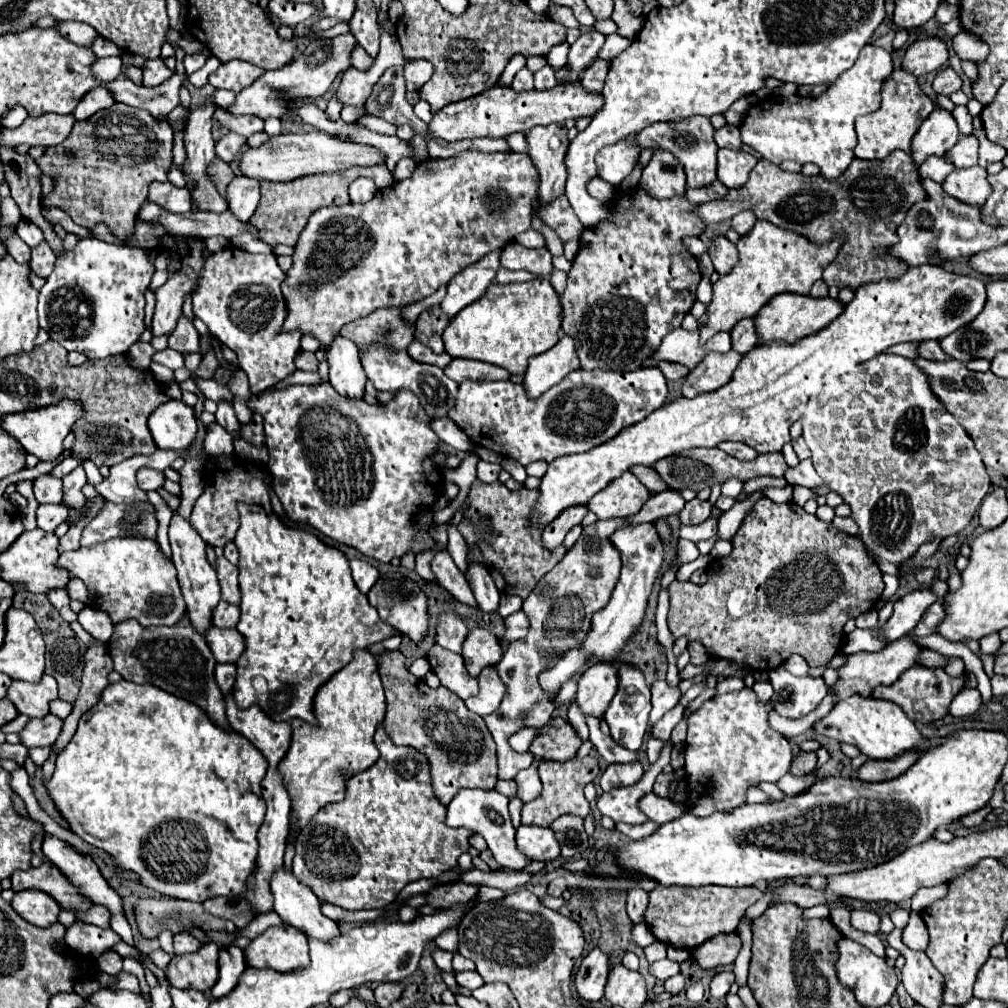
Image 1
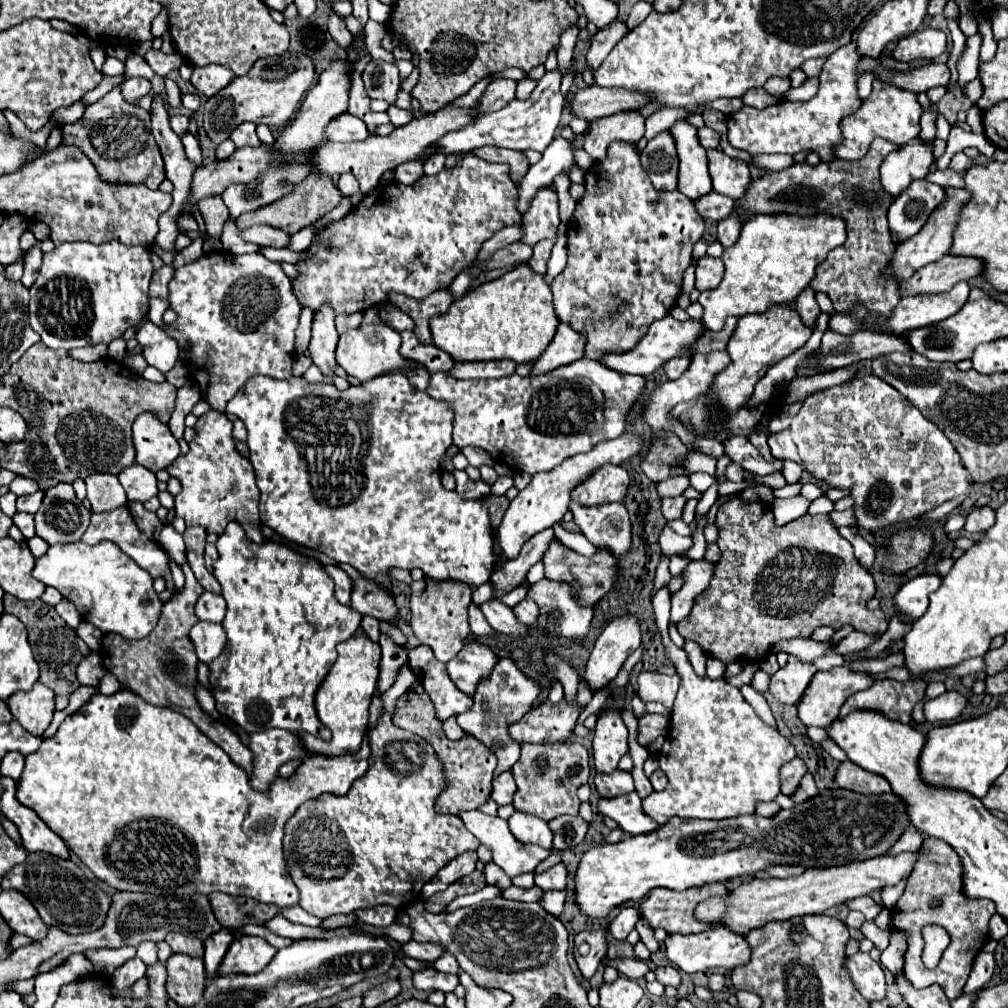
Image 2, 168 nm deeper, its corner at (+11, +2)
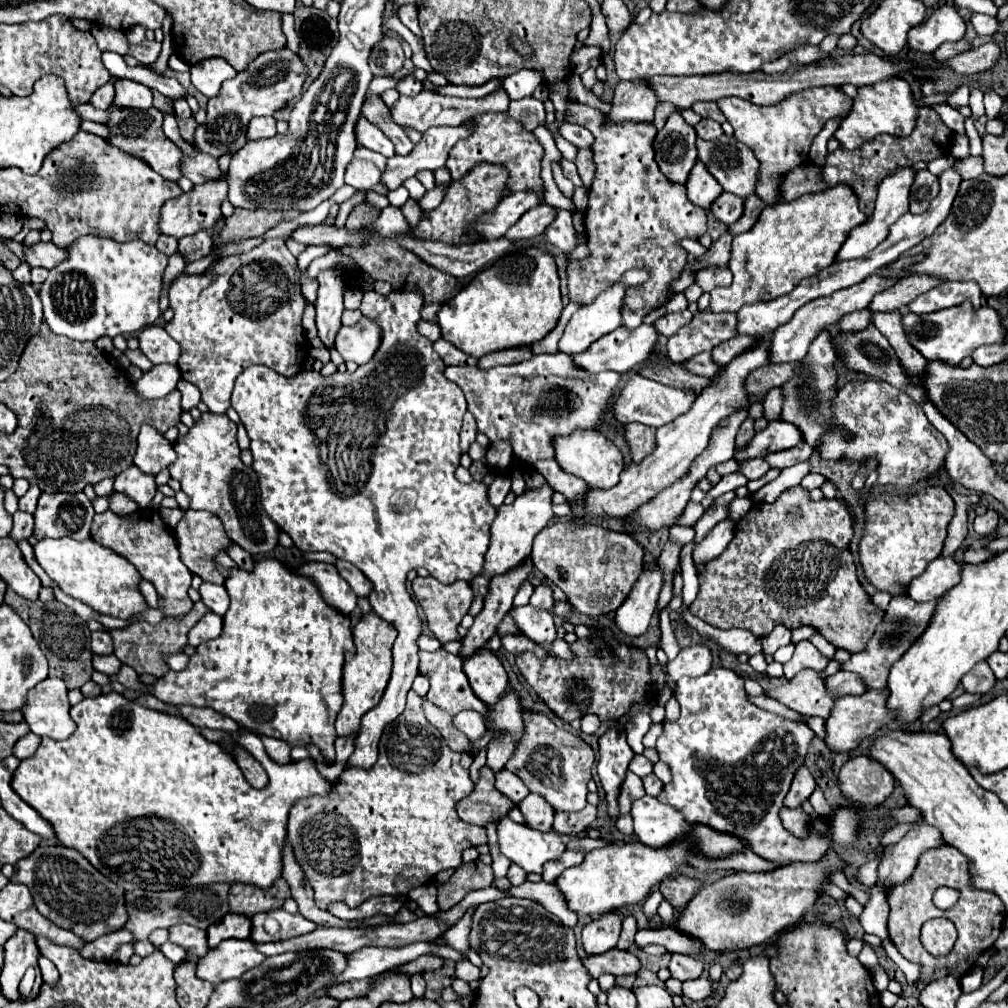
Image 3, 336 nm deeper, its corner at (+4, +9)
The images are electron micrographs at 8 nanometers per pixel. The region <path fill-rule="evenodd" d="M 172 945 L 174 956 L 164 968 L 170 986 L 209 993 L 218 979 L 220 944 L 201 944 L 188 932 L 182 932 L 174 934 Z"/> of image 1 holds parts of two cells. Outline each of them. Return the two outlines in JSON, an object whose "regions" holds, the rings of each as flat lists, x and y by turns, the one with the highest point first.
{"regions":[[[188,932,176,933,173,936,174,955,191,954,201,947,200,941]],[[202,943,198,951,191,954,174,955,171,962,164,968,167,982,178,989,191,989,209,993,218,979,218,959,220,944]]]}

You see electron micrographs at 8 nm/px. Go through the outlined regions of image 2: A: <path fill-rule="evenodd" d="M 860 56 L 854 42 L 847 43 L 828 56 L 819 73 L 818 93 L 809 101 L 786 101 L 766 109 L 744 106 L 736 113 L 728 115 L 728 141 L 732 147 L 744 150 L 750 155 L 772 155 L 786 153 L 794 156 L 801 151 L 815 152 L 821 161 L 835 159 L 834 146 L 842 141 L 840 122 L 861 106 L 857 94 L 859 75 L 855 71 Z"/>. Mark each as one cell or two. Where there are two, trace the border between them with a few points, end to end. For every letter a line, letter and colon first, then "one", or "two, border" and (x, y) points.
A: one

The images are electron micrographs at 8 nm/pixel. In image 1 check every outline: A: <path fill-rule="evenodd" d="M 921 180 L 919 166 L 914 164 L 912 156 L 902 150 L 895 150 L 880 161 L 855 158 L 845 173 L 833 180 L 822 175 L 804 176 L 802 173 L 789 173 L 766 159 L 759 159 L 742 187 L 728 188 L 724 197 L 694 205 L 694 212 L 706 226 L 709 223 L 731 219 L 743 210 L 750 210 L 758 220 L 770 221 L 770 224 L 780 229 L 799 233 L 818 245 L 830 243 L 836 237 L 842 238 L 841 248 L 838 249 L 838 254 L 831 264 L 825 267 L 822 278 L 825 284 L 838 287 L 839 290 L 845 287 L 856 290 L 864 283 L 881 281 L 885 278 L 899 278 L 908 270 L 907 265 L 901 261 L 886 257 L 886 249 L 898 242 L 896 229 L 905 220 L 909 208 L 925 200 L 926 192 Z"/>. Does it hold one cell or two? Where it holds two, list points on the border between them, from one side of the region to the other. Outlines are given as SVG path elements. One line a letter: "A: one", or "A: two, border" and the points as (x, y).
A: one

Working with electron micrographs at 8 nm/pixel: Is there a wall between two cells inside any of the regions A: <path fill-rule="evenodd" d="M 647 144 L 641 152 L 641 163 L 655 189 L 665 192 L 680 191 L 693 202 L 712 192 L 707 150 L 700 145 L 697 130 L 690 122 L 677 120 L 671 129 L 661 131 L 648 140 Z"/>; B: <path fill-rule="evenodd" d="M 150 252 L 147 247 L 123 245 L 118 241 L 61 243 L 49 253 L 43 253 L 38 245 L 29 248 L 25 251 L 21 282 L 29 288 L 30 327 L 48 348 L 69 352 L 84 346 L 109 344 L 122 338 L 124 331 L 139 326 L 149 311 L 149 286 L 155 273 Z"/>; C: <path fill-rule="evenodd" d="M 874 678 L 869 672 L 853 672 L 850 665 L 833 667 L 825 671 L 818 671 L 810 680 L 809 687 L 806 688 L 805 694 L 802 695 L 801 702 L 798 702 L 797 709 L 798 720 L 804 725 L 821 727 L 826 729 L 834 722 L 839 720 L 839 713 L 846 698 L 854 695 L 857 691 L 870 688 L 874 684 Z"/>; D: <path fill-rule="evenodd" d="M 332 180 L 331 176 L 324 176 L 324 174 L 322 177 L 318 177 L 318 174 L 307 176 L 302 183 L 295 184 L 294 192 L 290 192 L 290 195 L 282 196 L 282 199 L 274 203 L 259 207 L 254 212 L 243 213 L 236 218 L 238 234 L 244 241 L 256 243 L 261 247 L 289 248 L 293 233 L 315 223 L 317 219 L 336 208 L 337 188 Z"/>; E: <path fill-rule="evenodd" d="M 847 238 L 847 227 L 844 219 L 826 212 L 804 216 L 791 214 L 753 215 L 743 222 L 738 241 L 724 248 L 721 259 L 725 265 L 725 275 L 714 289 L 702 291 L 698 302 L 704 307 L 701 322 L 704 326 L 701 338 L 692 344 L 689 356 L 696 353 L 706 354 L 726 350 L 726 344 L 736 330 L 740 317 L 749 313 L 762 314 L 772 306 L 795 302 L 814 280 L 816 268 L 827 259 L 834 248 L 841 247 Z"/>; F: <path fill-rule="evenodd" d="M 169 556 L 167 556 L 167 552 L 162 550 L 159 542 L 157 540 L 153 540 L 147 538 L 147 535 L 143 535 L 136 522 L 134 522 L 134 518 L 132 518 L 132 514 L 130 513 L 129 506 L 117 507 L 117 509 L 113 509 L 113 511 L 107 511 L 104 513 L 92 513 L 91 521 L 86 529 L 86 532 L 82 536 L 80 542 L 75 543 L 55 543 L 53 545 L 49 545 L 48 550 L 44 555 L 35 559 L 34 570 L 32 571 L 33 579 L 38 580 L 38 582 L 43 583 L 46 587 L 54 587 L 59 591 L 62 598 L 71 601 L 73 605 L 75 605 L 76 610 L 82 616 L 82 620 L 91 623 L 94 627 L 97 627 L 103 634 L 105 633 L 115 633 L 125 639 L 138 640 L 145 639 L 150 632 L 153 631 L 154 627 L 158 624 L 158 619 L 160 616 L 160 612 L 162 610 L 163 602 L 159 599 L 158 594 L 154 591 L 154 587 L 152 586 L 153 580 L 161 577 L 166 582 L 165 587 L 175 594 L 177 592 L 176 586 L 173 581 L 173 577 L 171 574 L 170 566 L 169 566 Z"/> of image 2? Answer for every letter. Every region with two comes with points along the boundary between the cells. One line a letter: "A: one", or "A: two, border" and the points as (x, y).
A: two, border (669, 129), (678, 157), (677, 189)
B: two, border (43, 253), (38, 274), (29, 288)
C: one
D: two, border (238, 230), (253, 224), (262, 223), (283, 230), (291, 235)
E: two, border (738, 318), (732, 315), (729, 316), (722, 323), (720, 330), (713, 331), (704, 328)
F: two, border (81, 540), (90, 545), (101, 540), (112, 541), (153, 579)

